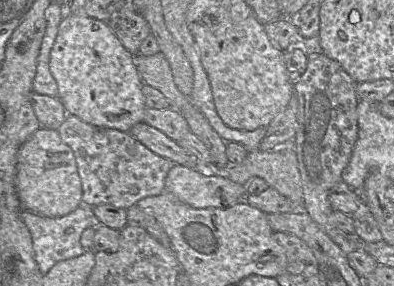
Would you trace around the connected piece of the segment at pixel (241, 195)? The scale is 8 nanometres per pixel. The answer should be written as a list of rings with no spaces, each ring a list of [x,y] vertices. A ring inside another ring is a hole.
[[[179,164],[169,170],[164,192],[196,209],[227,208],[247,198],[246,187],[228,177],[206,176]]]

